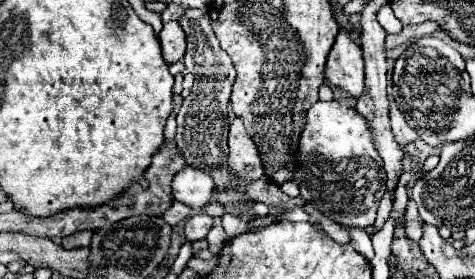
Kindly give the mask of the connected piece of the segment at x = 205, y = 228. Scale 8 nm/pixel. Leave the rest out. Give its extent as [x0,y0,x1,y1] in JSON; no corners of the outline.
[185,213,213,243]

